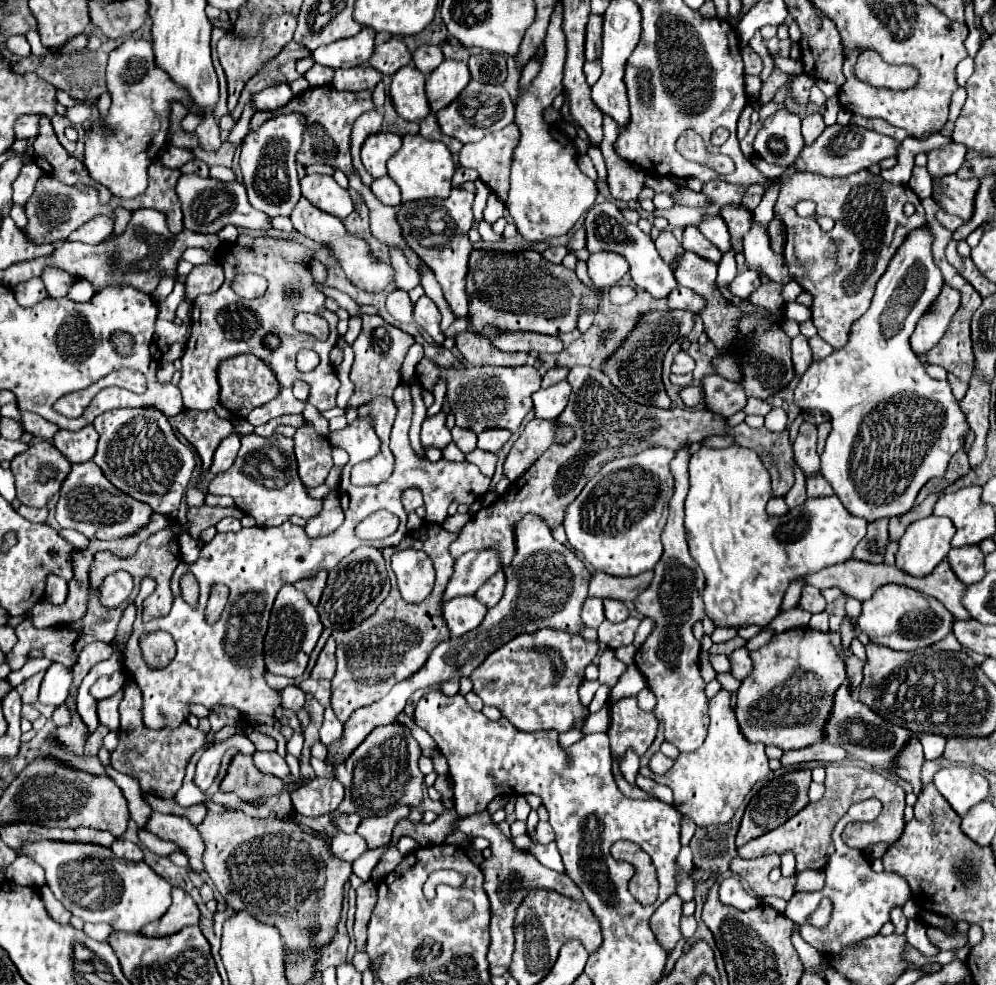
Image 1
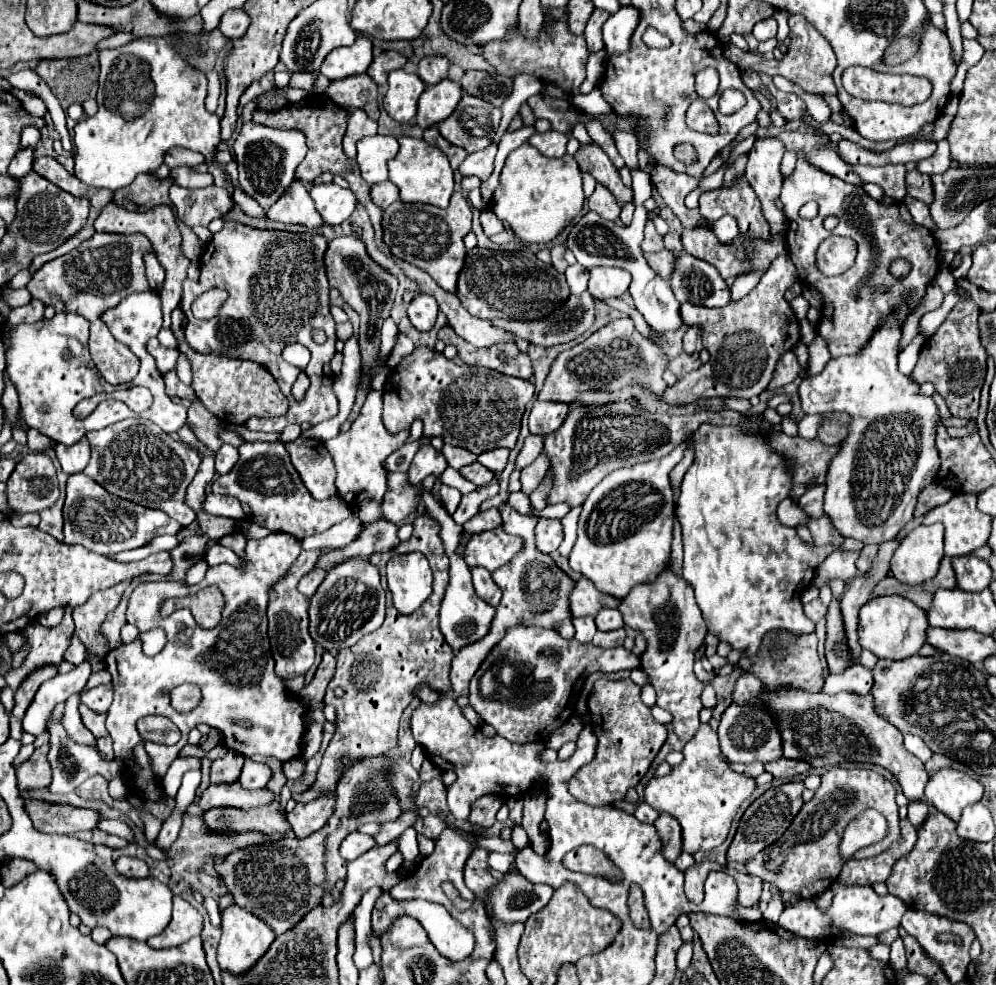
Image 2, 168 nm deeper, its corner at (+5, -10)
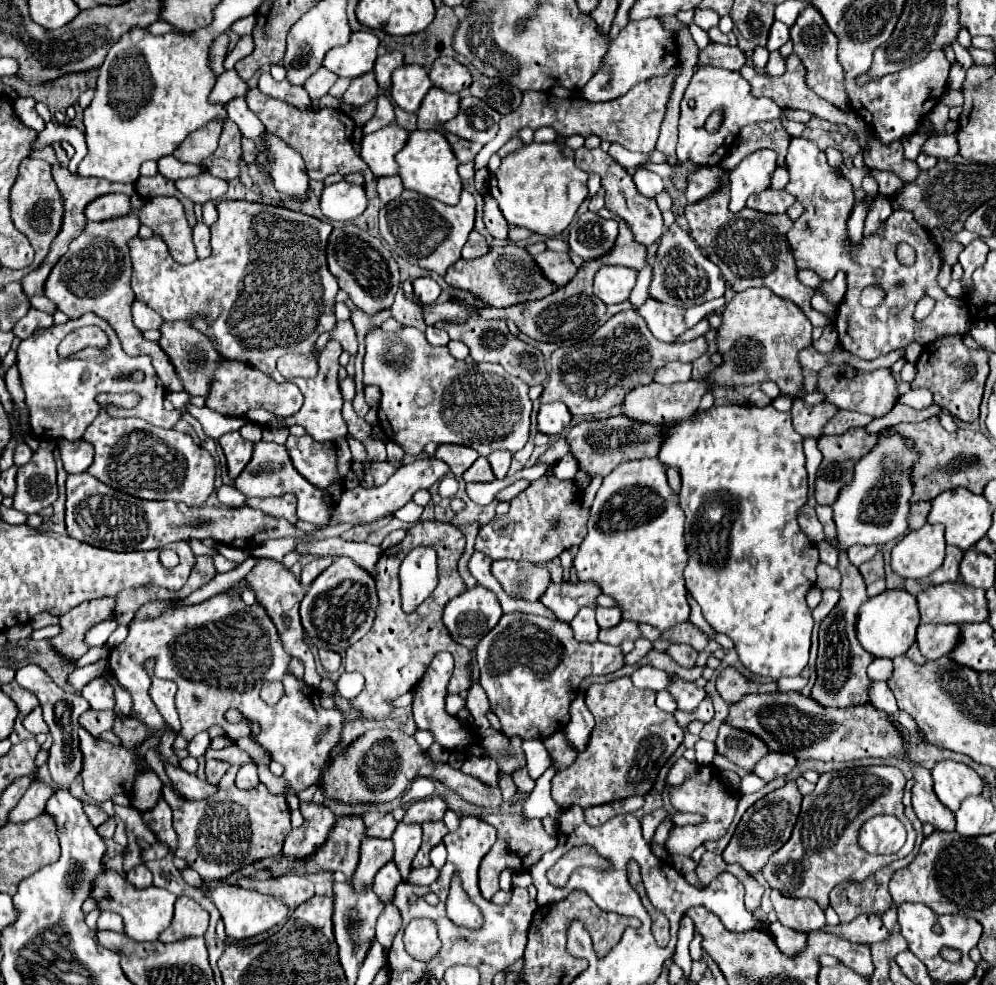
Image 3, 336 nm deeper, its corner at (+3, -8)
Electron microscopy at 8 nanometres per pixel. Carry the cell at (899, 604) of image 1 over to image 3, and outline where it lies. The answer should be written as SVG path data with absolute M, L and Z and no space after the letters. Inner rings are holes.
M885 590L873 598L867 598L861 606L857 620L857 638L861 646L875 658L895 658L903 656L915 642L917 626L919 610L915 604L915 596L905 590Z

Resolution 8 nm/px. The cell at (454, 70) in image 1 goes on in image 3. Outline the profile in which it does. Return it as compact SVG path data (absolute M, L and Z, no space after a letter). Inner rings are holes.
M439 88L427 92L417 116L419 130L439 130L447 120L455 118L459 112L459 94L449 94Z

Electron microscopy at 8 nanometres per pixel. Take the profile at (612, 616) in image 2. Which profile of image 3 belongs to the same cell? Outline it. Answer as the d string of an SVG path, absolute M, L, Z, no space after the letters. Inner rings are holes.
M597 608L597 624L599 628L611 628L615 624L619 624L623 618L621 618L621 612L619 608Z

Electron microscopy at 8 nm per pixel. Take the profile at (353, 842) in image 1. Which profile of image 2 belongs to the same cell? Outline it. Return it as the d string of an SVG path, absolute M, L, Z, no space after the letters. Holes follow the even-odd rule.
M353 832L349 834L343 844L341 844L341 854L347 858L347 860L353 860L353 858L359 858L361 854L365 854L367 850L371 850L375 844L373 836L369 834L361 834L361 832Z

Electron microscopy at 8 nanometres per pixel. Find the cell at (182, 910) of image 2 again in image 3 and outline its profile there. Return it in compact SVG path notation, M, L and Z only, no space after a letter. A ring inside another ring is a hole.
M179 896L171 926L159 936L161 942L177 942L189 936L203 936L209 924L209 914L189 896Z

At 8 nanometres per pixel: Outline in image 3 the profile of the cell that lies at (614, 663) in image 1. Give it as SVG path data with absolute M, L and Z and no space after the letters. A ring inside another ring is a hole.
M629 676L605 684L591 684L585 694L585 704L597 724L587 748L579 752L569 768L553 778L553 800L559 806L579 804L581 808L591 808L633 794L645 796L661 766L681 744L683 728L675 722L673 714L657 708L653 690L635 688Z

